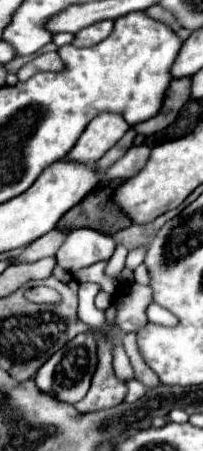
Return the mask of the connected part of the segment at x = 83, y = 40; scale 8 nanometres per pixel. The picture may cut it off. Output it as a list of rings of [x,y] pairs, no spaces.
[[[100,21],[90,27],[84,27],[82,31],[78,31],[74,35],[72,45],[74,47],[92,47],[92,45],[100,43],[102,39],[106,39],[112,33],[112,27],[114,27],[114,21]]]

